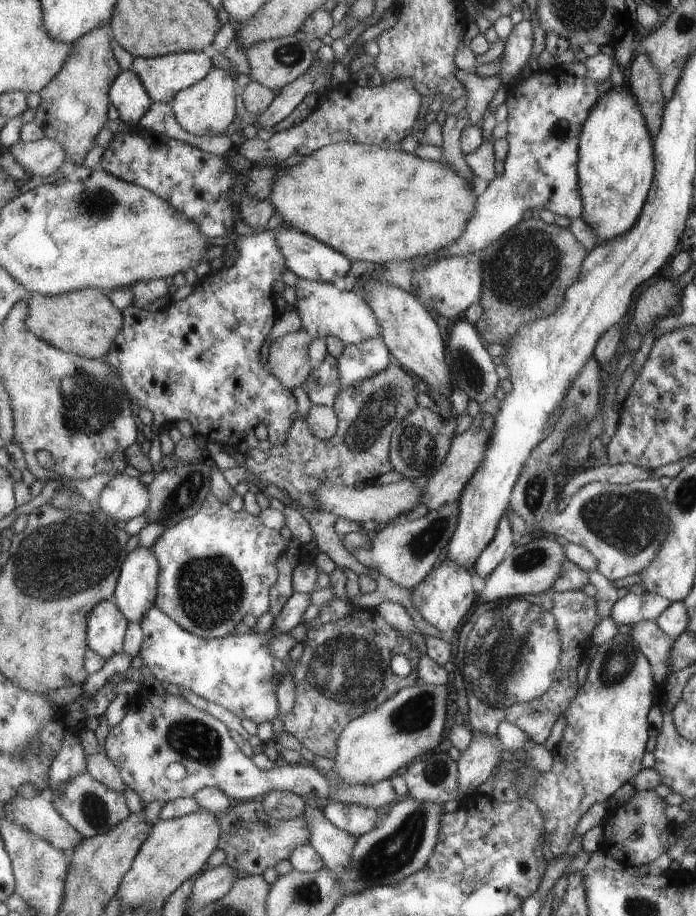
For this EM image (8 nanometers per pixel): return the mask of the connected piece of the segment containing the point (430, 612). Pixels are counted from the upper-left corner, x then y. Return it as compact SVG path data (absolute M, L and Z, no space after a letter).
M446 559L435 568L430 570L413 590L410 590L413 606L420 612L425 622L437 628L444 635L450 636L455 628L461 624L463 616L475 602L475 592L471 588L471 578L465 572L465 568L453 561Z

